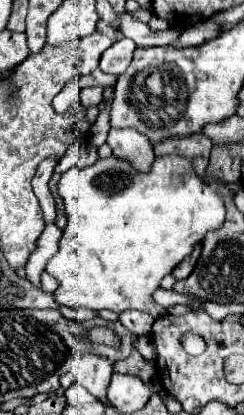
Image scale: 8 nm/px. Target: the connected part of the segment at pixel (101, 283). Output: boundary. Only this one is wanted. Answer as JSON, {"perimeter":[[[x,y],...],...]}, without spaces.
{"perimeter":[[[108,156],[108,158],[102,158],[98,160],[96,164],[88,166],[88,168],[72,168],[68,170],[60,182],[58,182],[58,194],[62,196],[64,200],[64,208],[66,208],[66,216],[68,216],[68,226],[64,228],[64,234],[60,238],[60,250],[56,252],[56,256],[52,256],[48,260],[48,266],[46,270],[56,278],[58,282],[58,288],[54,292],[54,298],[58,304],[66,304],[70,308],[90,308],[90,310],[102,310],[102,308],[108,308],[116,314],[128,310],[128,308],[134,308],[134,310],[140,310],[140,312],[148,312],[152,314],[154,318],[160,318],[160,314],[166,314],[166,308],[162,308],[160,304],[156,304],[152,300],[152,292],[160,286],[160,280],[170,274],[176,264],[180,264],[186,256],[190,256],[190,252],[194,250],[196,244],[202,242],[202,238],[212,232],[212,230],[218,230],[224,220],[226,220],[226,206],[224,206],[224,198],[218,194],[218,188],[208,184],[204,178],[200,178],[196,172],[194,172],[194,164],[192,164],[192,158],[186,158],[186,156],[156,156],[152,168],[148,172],[138,172],[136,168],[130,168],[128,162],[116,158],[116,156]]]}

